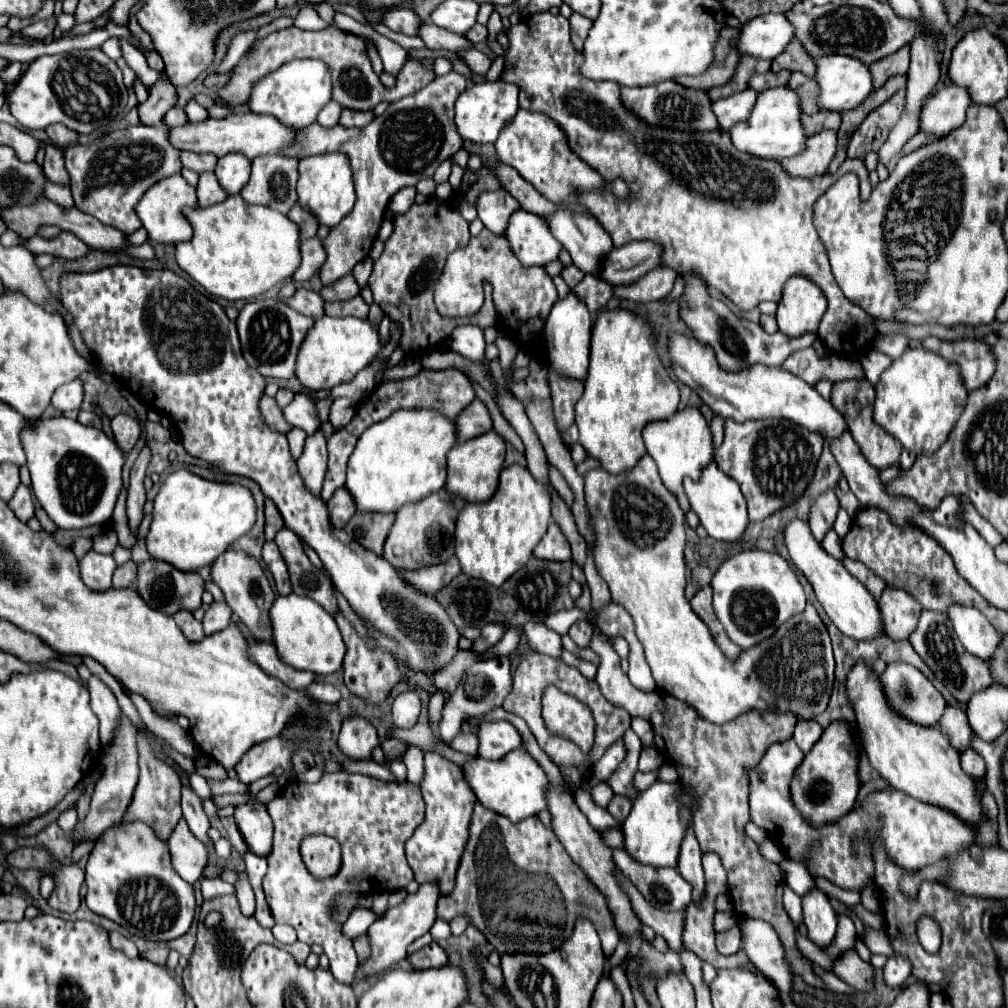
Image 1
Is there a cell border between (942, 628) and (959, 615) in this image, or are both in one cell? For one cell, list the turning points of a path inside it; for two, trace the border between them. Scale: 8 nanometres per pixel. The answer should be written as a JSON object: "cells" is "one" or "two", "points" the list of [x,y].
{"cells":"two","points":[[947,613],[956,631],[957,639],[960,639],[964,648],[972,656],[979,658],[988,666]]}

